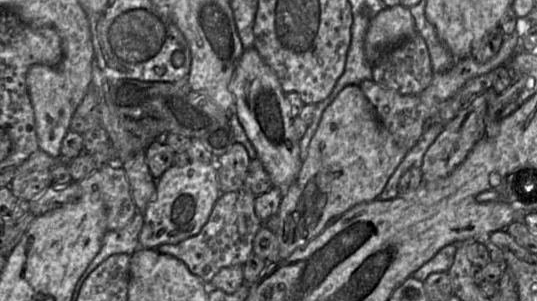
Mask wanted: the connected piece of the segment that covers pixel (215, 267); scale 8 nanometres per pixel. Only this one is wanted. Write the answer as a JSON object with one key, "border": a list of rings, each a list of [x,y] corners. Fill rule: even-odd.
{"border":[[[245,186],[236,191],[221,193],[208,221],[197,235],[177,244],[162,244],[156,250],[180,259],[191,273],[208,285],[220,269],[244,265],[253,254],[254,237],[263,225],[255,213],[255,198],[256,195]]]}

